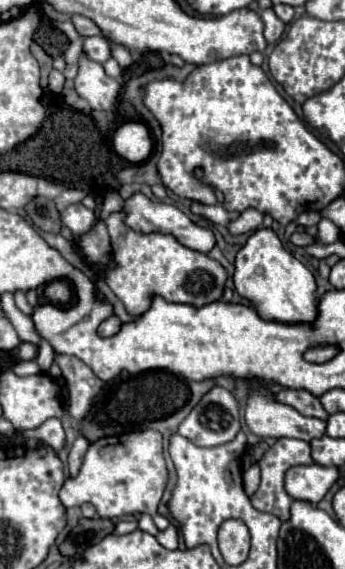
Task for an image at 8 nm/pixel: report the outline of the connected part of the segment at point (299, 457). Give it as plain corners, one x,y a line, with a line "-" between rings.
281,438
261,458
261,484
251,496
251,504
261,510
275,514
279,520
287,520
291,498
283,488
283,476
291,466
311,464
311,446
305,440

